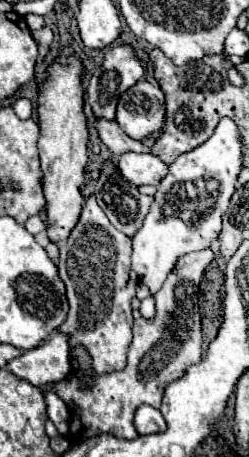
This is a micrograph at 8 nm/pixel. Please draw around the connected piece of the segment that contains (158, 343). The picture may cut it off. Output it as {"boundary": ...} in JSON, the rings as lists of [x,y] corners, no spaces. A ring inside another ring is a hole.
{"boundary":[[[204,249],[200,253],[188,253],[188,255],[180,257],[176,269],[168,275],[168,279],[164,281],[162,289],[154,295],[154,301],[156,301],[154,319],[140,317],[140,319],[134,321],[132,349],[128,351],[128,365],[122,371],[112,371],[108,375],[94,375],[92,369],[90,369],[92,359],[88,357],[88,351],[82,345],[76,345],[76,347],[70,349],[70,357],[74,357],[78,361],[78,371],[72,371],[66,379],[62,379],[62,381],[52,385],[52,391],[70,409],[70,415],[72,415],[70,437],[78,437],[78,435],[94,437],[98,433],[112,433],[112,435],[122,437],[122,439],[136,439],[138,431],[136,431],[136,427],[132,423],[134,411],[142,403],[152,405],[152,407],[160,407],[164,387],[170,381],[182,377],[186,367],[190,367],[190,365],[200,361],[200,357],[202,357],[202,333],[200,333],[200,313],[198,313],[198,285],[200,285],[204,269],[208,267],[208,263],[212,259],[214,259],[212,249]]]}

